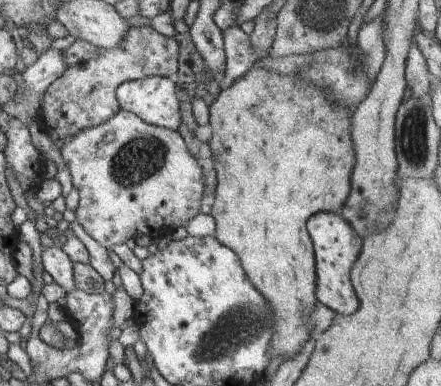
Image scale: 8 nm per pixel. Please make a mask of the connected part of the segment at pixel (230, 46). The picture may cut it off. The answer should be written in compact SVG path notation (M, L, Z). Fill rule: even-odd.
M230 27L222 32L224 52L227 63L227 77L235 79L247 73L267 52L255 50L249 42L249 36L240 27Z

